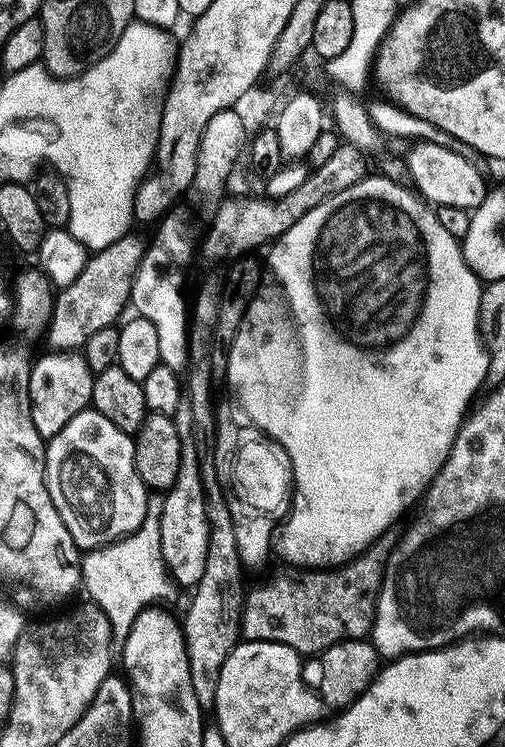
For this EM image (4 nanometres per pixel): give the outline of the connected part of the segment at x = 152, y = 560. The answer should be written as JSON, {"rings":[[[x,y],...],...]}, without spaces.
{"rings":[[[152,494],[148,497],[148,509],[142,526],[138,526],[136,532],[129,536],[123,536],[121,540],[115,540],[113,544],[103,544],[100,548],[94,548],[83,553],[80,561],[80,579],[83,591],[88,591],[87,599],[101,608],[108,621],[112,623],[113,637],[123,638],[130,634],[130,626],[134,618],[143,608],[153,607],[168,592],[174,588],[174,581],[169,575],[169,570],[164,564],[162,554],[162,538],[160,537],[160,515],[163,512],[163,499],[159,495]]]}

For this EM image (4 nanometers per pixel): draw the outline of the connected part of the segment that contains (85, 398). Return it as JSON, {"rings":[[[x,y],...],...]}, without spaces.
{"rings":[[[48,350],[45,356],[36,356],[30,370],[30,418],[45,442],[54,438],[74,414],[84,411],[92,402],[94,374],[76,350]]]}

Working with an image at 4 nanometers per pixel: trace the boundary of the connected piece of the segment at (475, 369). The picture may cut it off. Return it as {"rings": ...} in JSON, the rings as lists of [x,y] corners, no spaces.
{"rings":[[[368,174],[354,186],[350,186],[330,198],[326,198],[326,202],[322,202],[322,206],[314,206],[314,210],[310,210],[310,214],[302,214],[302,218],[298,218],[298,222],[294,222],[294,226],[290,226],[290,230],[286,230],[286,234],[282,234],[267,249],[267,252],[269,252],[266,268],[267,271],[268,268],[272,271],[272,280],[276,284],[265,283],[261,287],[259,293],[252,299],[250,306],[246,310],[246,318],[242,318],[242,326],[238,326],[238,334],[227,345],[228,384],[232,387],[232,392],[236,395],[236,400],[240,403],[241,410],[252,419],[249,421],[259,428],[261,432],[265,432],[267,436],[277,440],[286,450],[286,454],[290,454],[294,492],[298,497],[298,504],[300,500],[300,508],[293,507],[286,519],[281,523],[274,537],[274,552],[277,557],[280,555],[286,563],[293,564],[291,566],[293,569],[327,570],[329,568],[339,568],[341,564],[347,564],[349,561],[356,559],[361,552],[366,551],[368,546],[376,541],[377,536],[381,536],[383,532],[393,527],[397,523],[396,519],[416,499],[419,501],[427,493],[428,489],[432,487],[433,478],[442,470],[446,458],[452,453],[452,447],[456,441],[457,434],[460,432],[460,426],[464,423],[470,409],[473,407],[472,399],[475,398],[476,391],[480,387],[485,387],[488,379],[488,352],[484,348],[484,343],[480,340],[480,293],[482,291],[482,282],[474,274],[474,270],[470,270],[470,266],[466,266],[466,258],[462,254],[460,245],[461,241],[454,239],[444,229],[442,222],[438,222],[436,208],[429,204],[427,200],[417,195],[413,189],[398,186],[397,182],[392,182],[386,175],[377,174],[377,176],[372,176],[372,174]]]}

